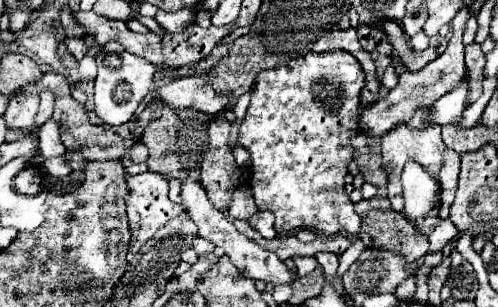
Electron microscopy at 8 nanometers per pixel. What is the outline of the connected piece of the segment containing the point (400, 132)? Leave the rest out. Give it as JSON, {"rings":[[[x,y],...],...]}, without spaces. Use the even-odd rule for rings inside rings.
{"rings":[[[396,125],[392,131],[388,131],[384,137],[382,137],[382,163],[386,167],[386,173],[388,173],[388,199],[392,203],[392,207],[396,211],[404,211],[404,197],[402,197],[402,183],[400,183],[400,175],[402,175],[402,169],[406,165],[408,159],[414,159],[416,163],[424,165],[424,169],[428,173],[432,173],[434,179],[438,179],[438,173],[442,169],[442,163],[444,163],[444,141],[440,137],[440,127],[424,127],[422,131],[416,131],[416,129],[410,129],[406,125]]]}

